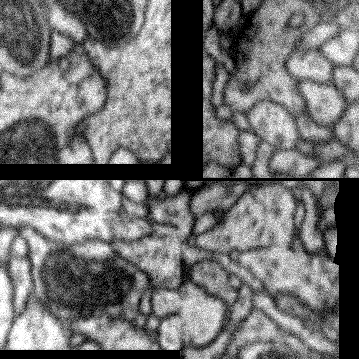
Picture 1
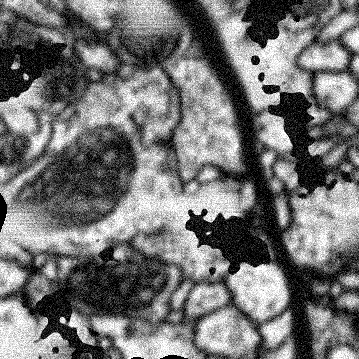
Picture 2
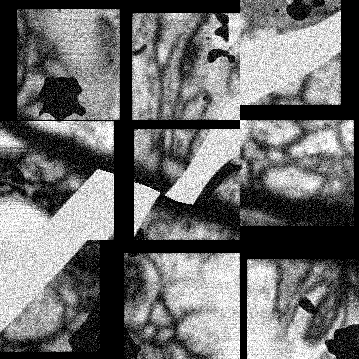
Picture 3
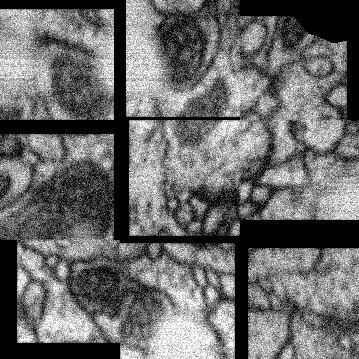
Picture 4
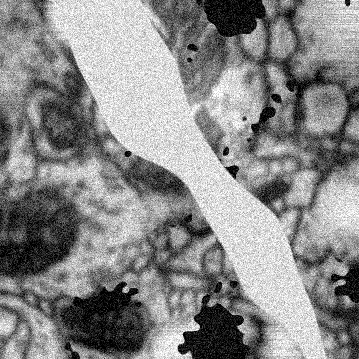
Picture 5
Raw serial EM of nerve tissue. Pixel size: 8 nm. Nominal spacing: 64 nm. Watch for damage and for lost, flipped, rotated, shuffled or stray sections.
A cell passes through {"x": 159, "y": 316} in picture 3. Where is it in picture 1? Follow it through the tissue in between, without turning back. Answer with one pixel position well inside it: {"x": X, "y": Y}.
{"x": 146, "y": 304}

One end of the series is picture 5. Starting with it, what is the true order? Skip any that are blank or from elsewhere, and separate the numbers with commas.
5, 4, 2, 1, 3

